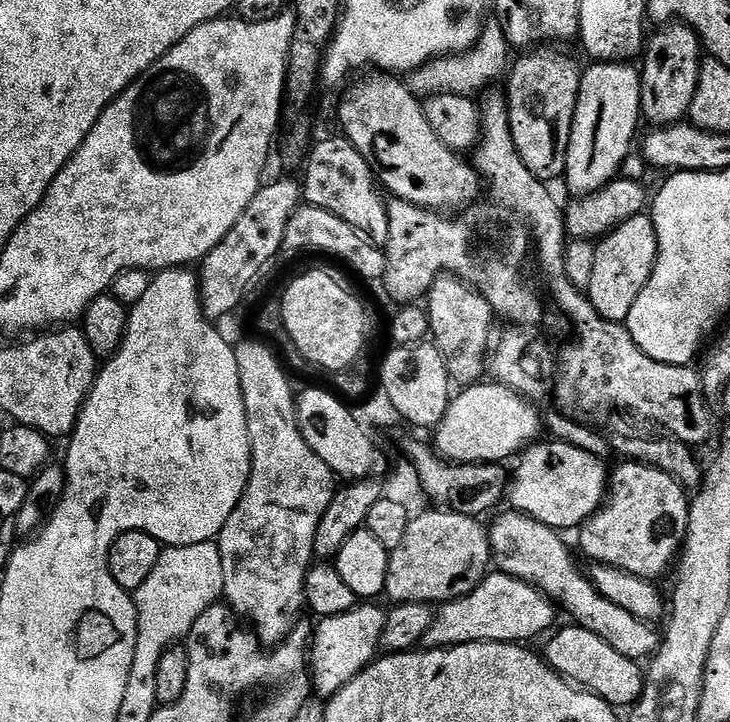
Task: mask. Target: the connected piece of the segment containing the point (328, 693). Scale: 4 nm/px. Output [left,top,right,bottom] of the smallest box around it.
[310,602,387,698]

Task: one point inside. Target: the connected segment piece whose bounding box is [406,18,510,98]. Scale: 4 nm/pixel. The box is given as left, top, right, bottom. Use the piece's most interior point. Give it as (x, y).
(466, 73)

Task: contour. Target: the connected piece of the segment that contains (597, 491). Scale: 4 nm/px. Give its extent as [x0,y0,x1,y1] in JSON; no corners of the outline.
[506,442,610,530]

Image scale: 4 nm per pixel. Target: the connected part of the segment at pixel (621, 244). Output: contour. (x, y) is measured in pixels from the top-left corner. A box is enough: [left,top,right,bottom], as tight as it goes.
[586,215,656,321]

